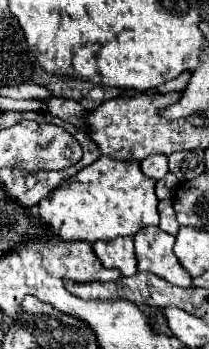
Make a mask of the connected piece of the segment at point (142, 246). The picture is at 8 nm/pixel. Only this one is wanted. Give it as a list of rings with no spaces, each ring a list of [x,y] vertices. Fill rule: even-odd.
[[[144,227],[134,235],[138,271],[154,273],[178,287],[190,287],[192,279],[178,263],[174,251],[174,237],[162,231],[160,227]]]

